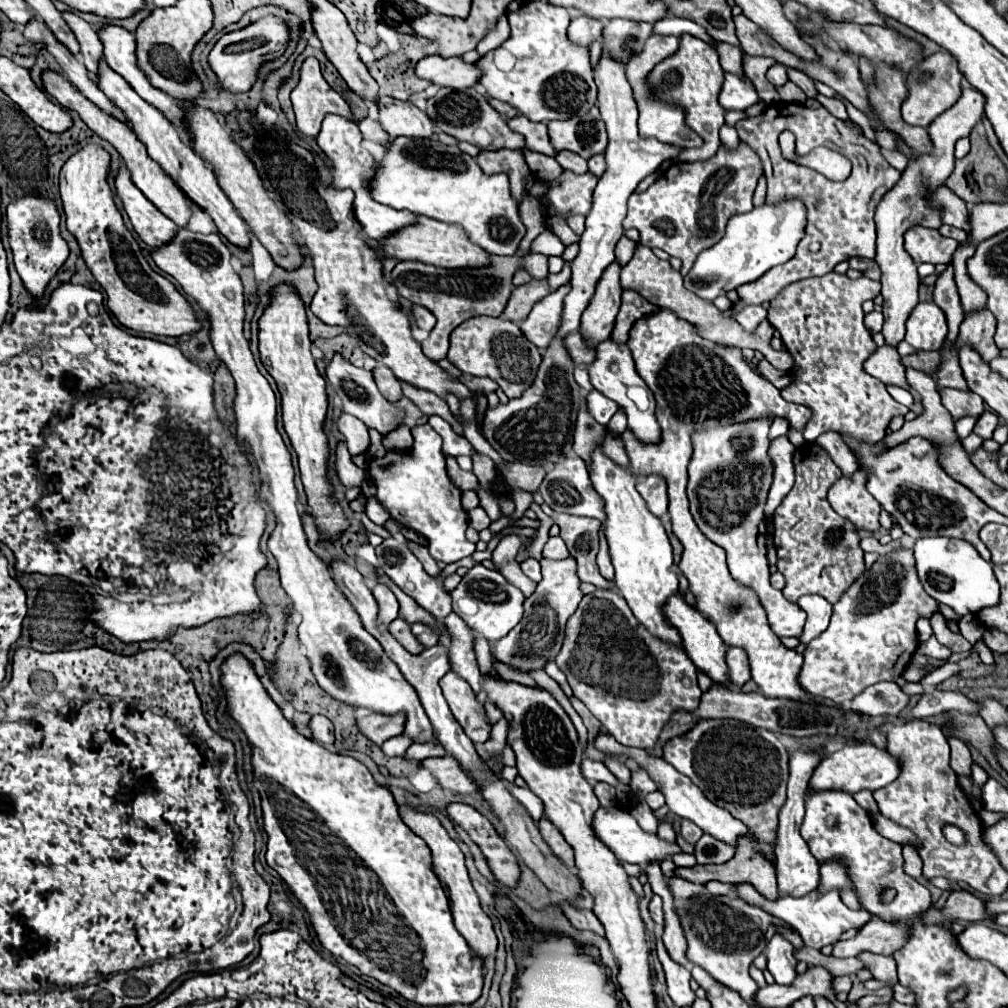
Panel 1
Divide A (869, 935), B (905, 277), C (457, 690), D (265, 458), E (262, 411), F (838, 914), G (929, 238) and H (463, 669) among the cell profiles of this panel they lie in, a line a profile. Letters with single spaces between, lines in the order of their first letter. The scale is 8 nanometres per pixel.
A
B
C
D E
F
G
H

